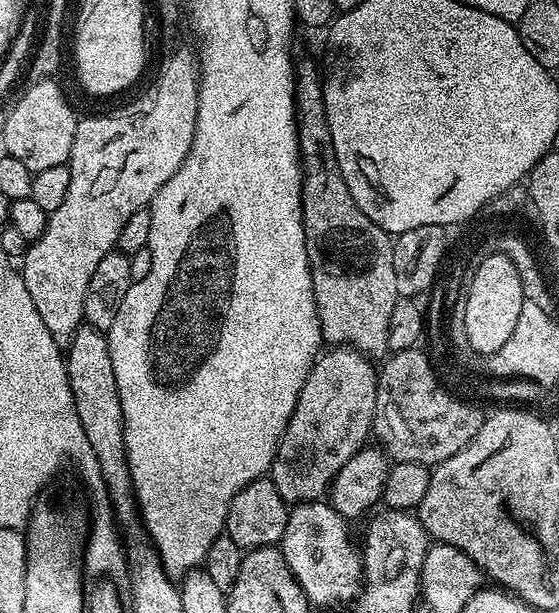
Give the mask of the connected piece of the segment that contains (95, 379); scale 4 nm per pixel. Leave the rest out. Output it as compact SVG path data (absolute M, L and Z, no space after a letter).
M87 325L78 328L66 348L66 366L68 387L72 390L82 433L86 433L86 441L90 441L90 449L96 454L103 490L109 491L110 510L117 524L128 523L137 518L138 508L128 468L120 390L110 361L107 334Z

